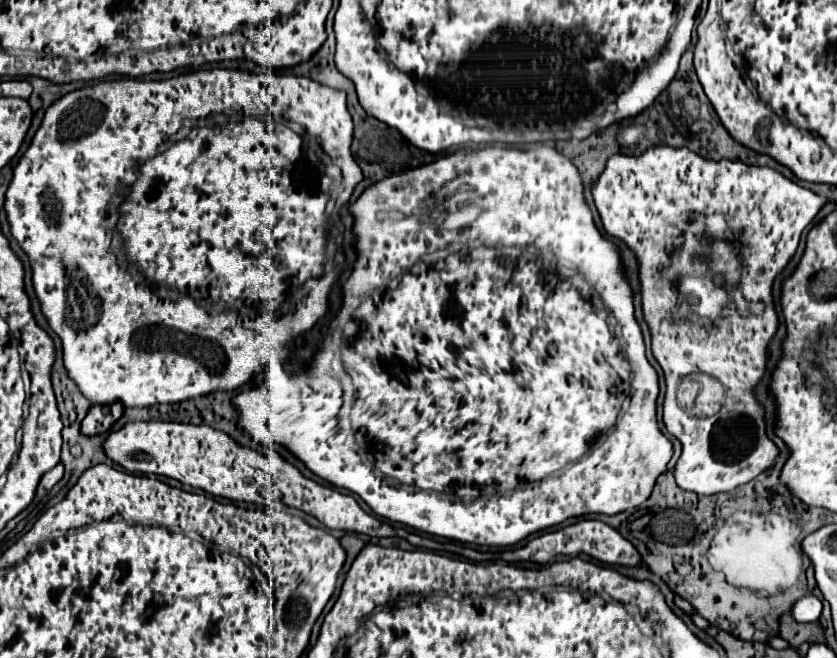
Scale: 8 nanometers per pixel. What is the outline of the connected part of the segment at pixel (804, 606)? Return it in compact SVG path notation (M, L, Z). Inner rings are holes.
M805 595L801 597L793 609L791 609L793 617L801 623L813 623L813 621L819 621L819 615L821 615L821 601L815 597L815 595Z

